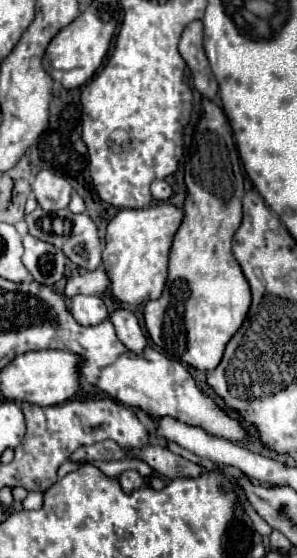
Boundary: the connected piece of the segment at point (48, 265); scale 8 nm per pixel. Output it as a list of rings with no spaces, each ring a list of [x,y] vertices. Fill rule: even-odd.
[[[24,236],[24,256],[22,262],[32,278],[42,286],[56,286],[64,278],[66,256],[58,252],[52,244],[34,240],[34,236]]]

